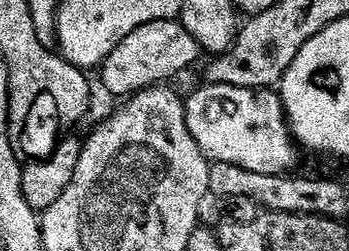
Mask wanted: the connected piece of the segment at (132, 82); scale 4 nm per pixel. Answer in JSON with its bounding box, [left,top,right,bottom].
[101,19,201,98]

